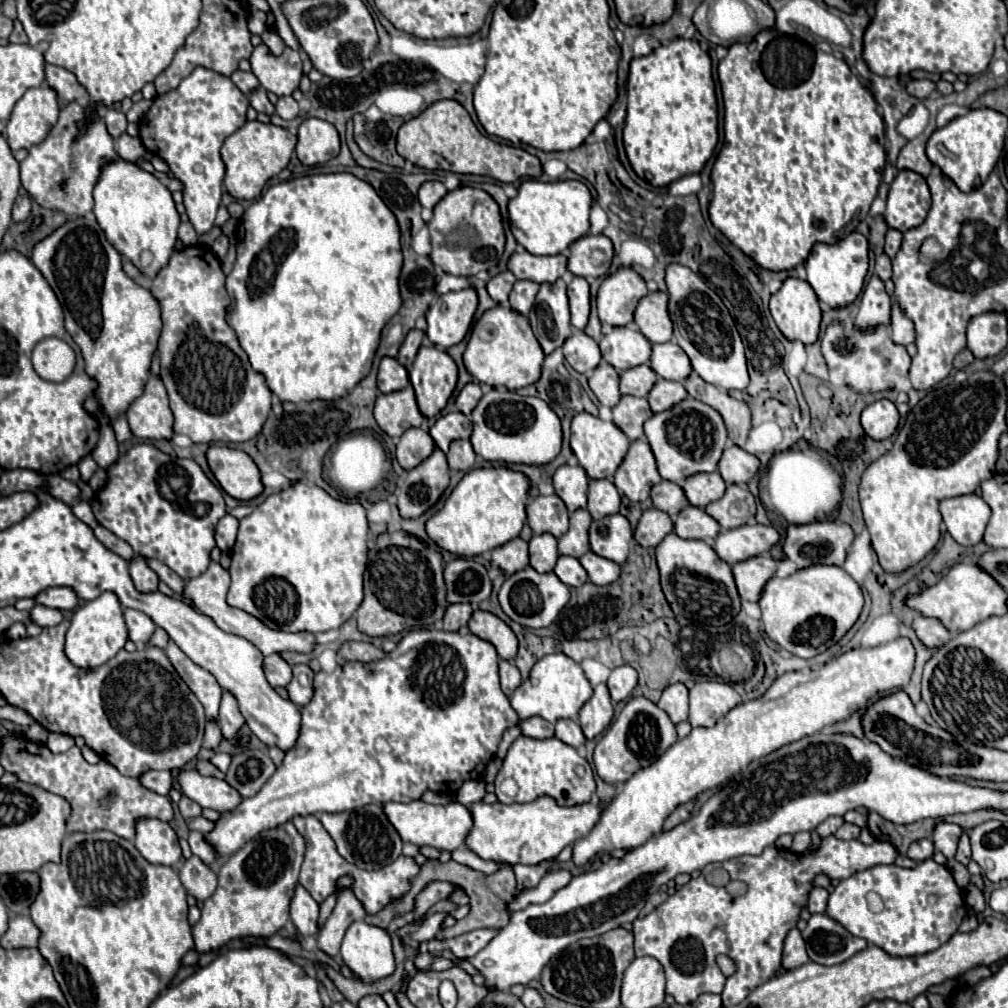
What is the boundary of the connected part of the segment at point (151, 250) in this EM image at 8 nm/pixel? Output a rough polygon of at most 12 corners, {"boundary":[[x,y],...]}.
{"boundary":[[119,159],[93,191],[109,243],[145,277],[179,229],[169,189]]}

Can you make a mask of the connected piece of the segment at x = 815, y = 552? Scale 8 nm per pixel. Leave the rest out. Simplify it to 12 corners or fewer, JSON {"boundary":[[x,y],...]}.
{"boundary":[[835,521],[789,525],[783,553],[797,569],[837,565],[853,529]]}

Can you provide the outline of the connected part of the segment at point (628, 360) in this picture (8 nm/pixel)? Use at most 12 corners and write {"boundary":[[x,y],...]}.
{"boundary":[[635,325],[613,327],[599,341],[617,371],[643,365],[651,343]]}

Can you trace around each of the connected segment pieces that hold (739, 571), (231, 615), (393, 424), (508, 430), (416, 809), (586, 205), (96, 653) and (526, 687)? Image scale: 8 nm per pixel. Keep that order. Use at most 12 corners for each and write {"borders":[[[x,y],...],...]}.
{"borders":[[[763,553],[731,565],[742,610],[760,619],[759,591],[775,573]],[[219,563],[185,581],[183,599],[264,656],[309,653],[315,637],[285,633],[229,607]],[[413,387],[379,395],[375,421],[393,439],[421,427]],[[491,389],[471,413],[487,461],[547,465],[561,423],[539,397]],[[383,803],[403,843],[453,851],[471,829],[461,803]],[[527,179],[507,205],[531,255],[557,255],[589,231],[581,181]],[[115,595],[81,603],[65,639],[79,669],[113,659],[127,641]],[[565,653],[539,659],[511,695],[519,719],[577,717],[593,689]]]}

